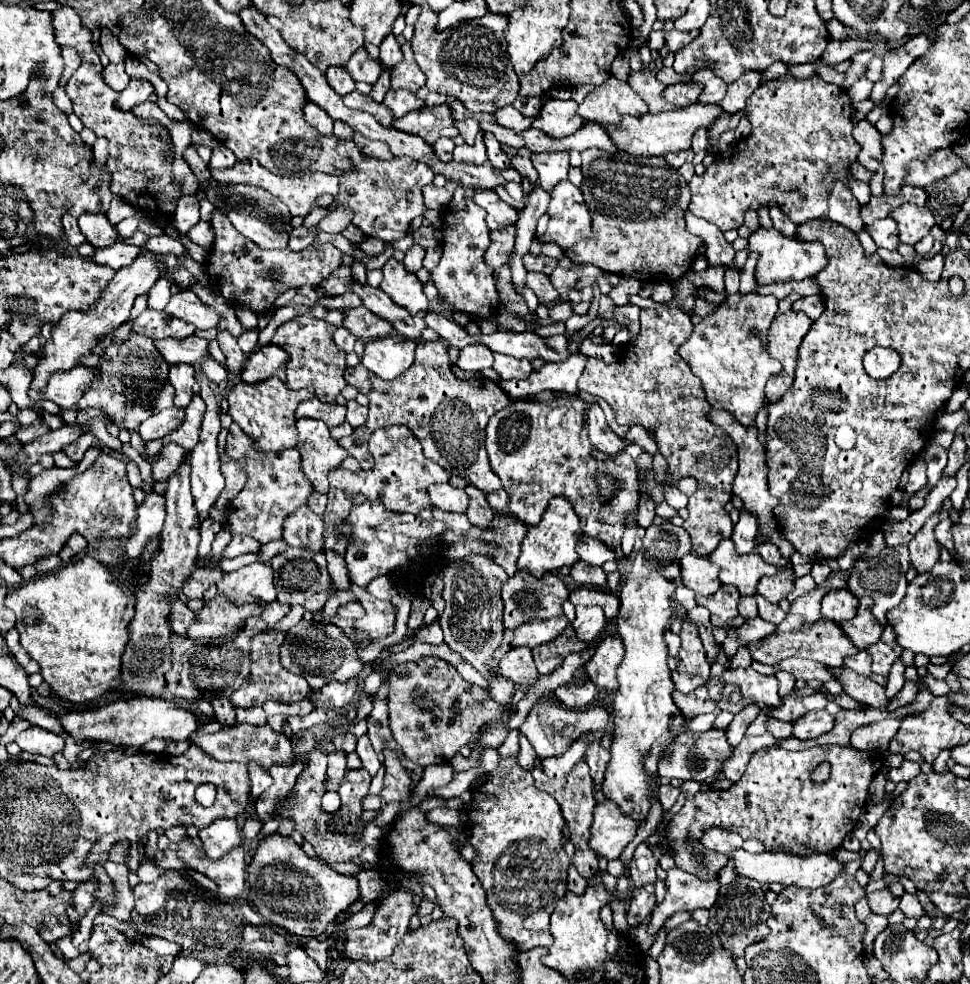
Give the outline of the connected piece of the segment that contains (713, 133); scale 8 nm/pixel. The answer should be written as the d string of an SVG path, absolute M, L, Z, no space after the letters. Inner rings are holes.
M735 112L735 114L721 114L719 118L717 118L717 124L713 124L713 128L709 128L709 152L717 152L717 148L715 148L715 142L717 142L717 138L723 134L723 132L727 132L727 130L733 130L733 128L737 128L737 124L739 124L739 120L745 116L745 112Z

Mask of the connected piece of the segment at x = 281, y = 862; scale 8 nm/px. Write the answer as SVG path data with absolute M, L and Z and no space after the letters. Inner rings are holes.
M279 832L259 840L247 866L249 896L259 914L297 936L319 936L327 924L359 898L359 886L353 876L333 872L325 862L311 858L299 844Z

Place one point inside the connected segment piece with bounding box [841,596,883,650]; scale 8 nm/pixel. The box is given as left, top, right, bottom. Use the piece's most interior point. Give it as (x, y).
(865, 628)

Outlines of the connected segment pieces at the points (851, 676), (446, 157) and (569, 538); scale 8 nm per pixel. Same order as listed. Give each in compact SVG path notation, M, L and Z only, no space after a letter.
M828 668L832 674L837 674L843 690L851 698L855 698L871 708L887 708L889 706L891 700L885 694L885 686L879 686L871 678L857 676L857 672L849 672L849 668Z
M441 138L441 140L437 140L435 146L433 146L433 150L435 150L435 154L437 154L437 158L439 158L441 162L451 162L451 160L453 160L453 158L451 158L453 148L455 148L455 144L453 144L449 138Z
M557 496L549 502L545 516L537 526L527 528L527 536L523 538L521 544L521 556L517 560L517 568L529 568L535 576L543 576L545 572L559 570L561 566L573 566L579 562L577 546L581 542L583 528L581 528L581 518L575 514L573 504L565 496Z

